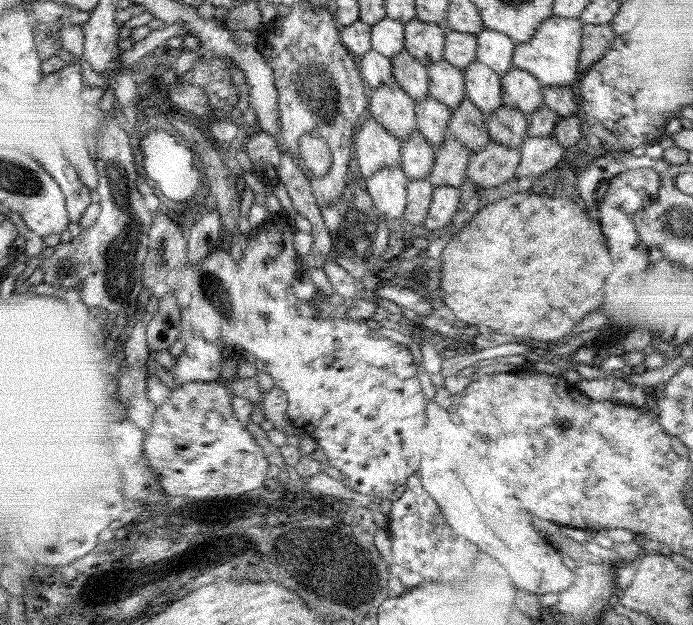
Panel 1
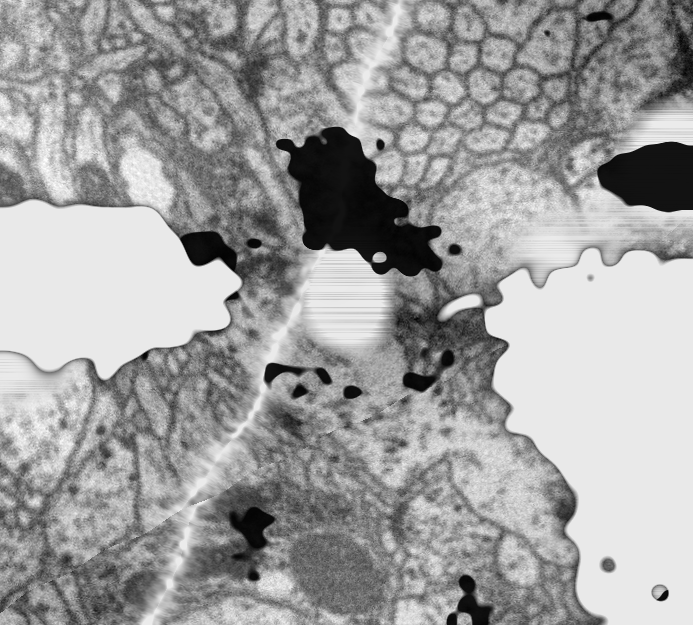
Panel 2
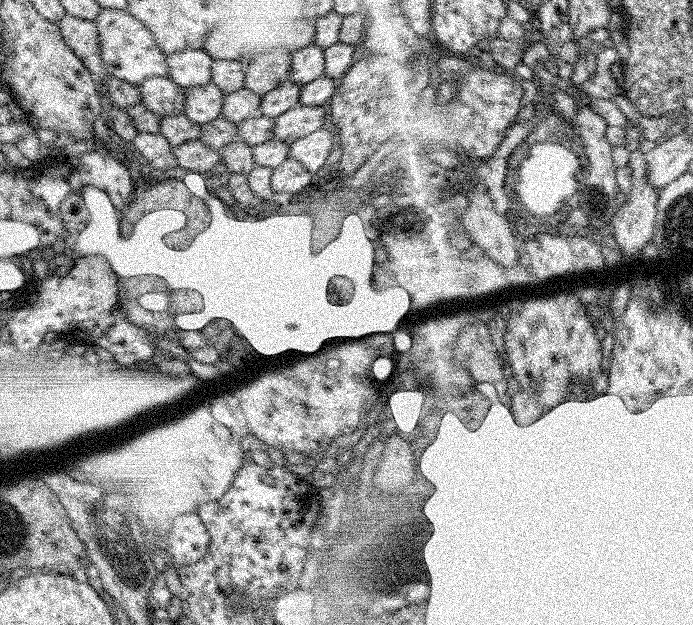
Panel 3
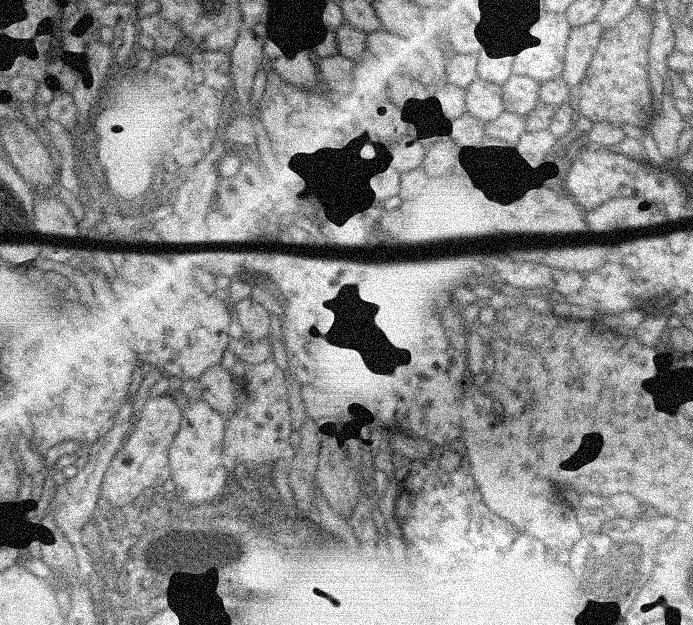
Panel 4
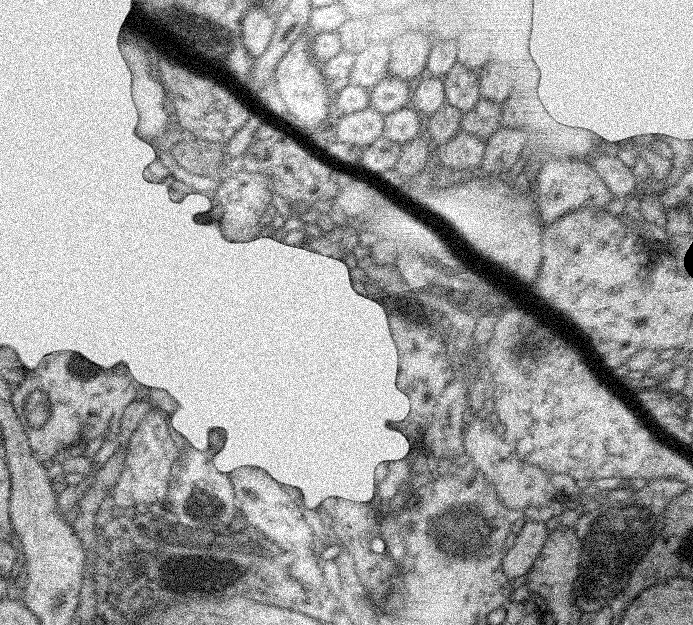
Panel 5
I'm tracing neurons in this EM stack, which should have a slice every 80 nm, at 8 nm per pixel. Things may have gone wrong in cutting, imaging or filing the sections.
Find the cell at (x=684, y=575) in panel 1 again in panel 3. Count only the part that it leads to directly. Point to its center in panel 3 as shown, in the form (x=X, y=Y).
(x=30, y=524)

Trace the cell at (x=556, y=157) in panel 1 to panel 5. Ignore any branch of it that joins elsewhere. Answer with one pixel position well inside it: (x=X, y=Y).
(x=504, y=148)

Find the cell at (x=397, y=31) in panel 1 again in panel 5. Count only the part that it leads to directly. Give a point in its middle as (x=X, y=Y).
(x=371, y=64)

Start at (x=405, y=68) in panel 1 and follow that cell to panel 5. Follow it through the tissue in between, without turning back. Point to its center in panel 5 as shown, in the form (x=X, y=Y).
(x=390, y=97)

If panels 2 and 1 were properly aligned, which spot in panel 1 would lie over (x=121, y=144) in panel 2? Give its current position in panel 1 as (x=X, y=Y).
(x=138, y=129)

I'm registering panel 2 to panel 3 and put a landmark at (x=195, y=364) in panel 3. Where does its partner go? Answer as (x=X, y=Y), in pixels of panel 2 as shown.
(x=484, y=340)

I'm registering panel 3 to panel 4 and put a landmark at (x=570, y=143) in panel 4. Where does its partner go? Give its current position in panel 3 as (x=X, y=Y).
(x=120, y=143)

